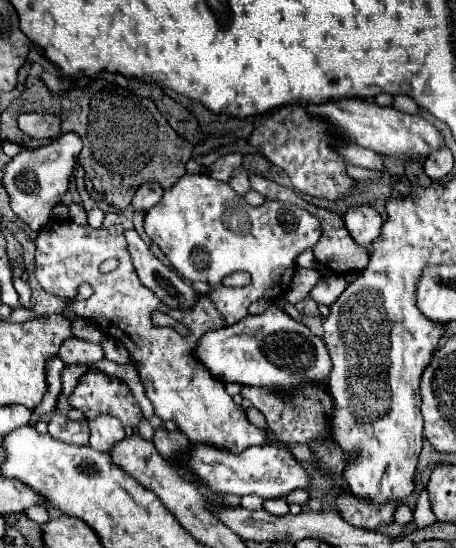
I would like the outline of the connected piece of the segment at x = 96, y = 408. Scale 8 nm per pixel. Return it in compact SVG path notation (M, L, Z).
M87 370L87 374L81 376L69 402L73 408L83 410L87 418L109 414L119 418L123 426L131 428L137 428L143 420L141 408L129 386L101 370Z

